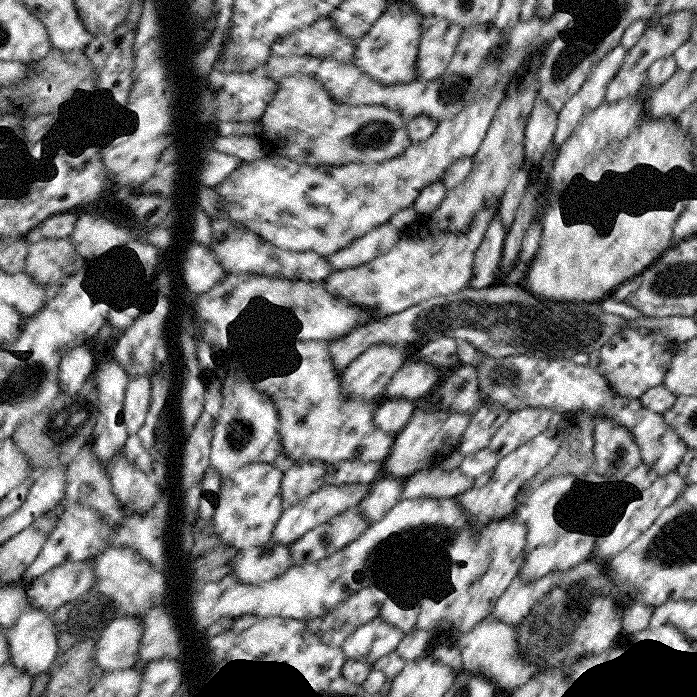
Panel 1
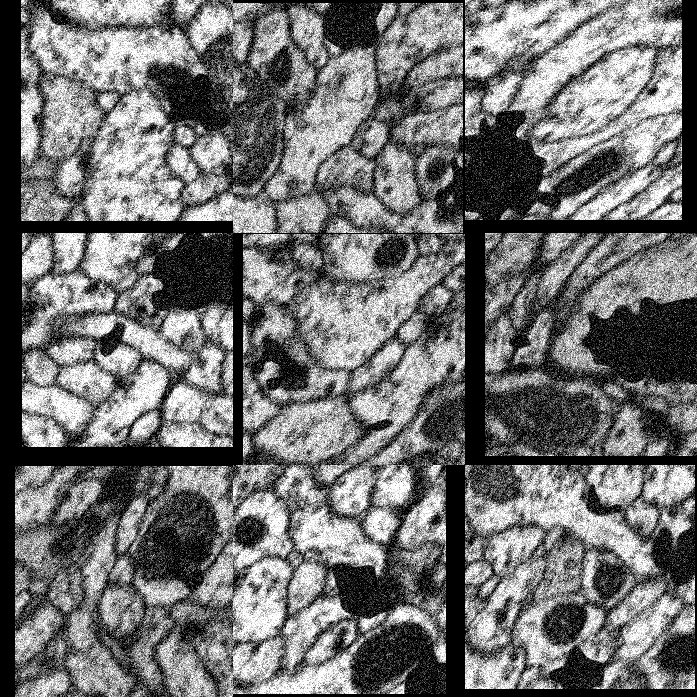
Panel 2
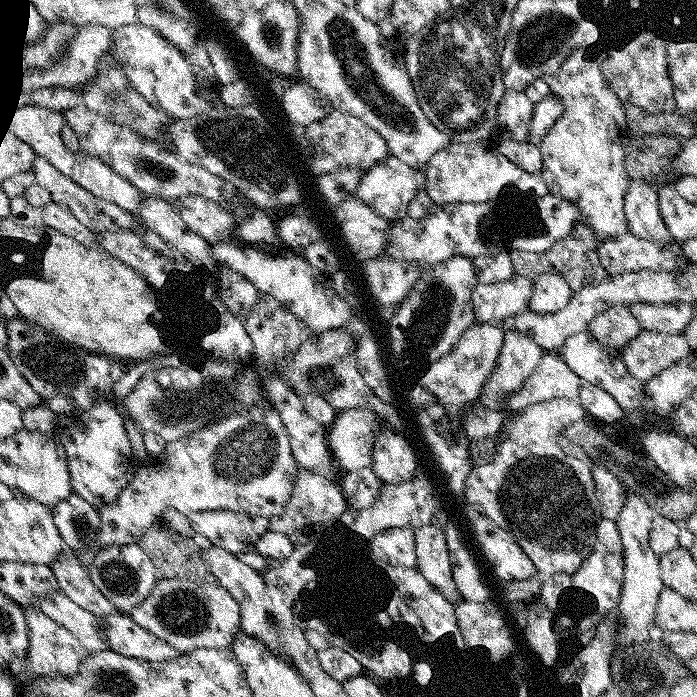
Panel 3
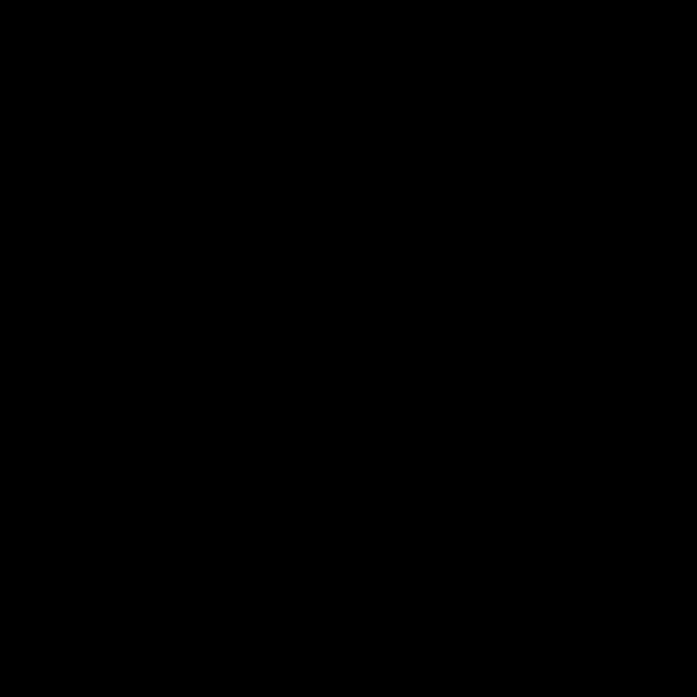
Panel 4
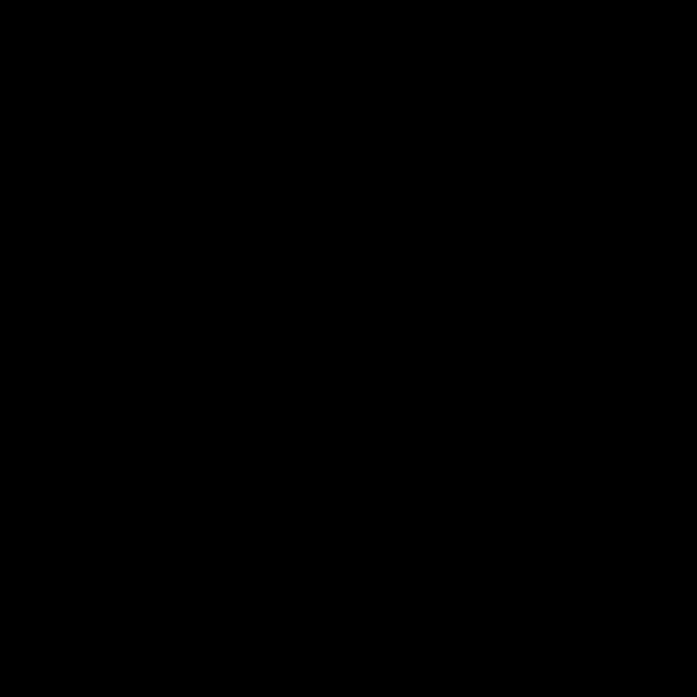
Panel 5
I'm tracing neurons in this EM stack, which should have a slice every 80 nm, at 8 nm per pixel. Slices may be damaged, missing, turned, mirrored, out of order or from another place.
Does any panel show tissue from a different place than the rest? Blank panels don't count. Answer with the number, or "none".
none

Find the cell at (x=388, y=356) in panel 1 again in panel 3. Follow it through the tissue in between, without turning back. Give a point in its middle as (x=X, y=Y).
(x=394, y=460)

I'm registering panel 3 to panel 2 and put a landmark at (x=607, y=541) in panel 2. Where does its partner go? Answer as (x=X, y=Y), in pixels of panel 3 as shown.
(x=116, y=534)

